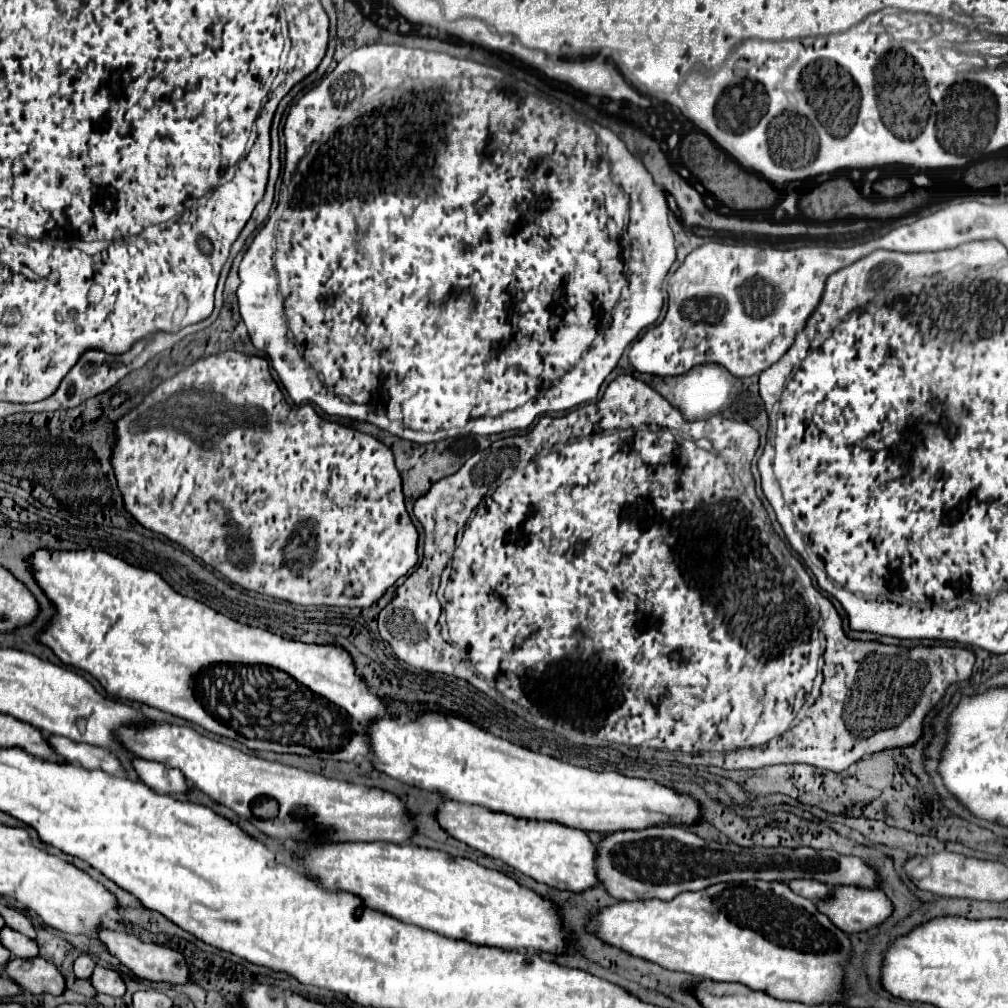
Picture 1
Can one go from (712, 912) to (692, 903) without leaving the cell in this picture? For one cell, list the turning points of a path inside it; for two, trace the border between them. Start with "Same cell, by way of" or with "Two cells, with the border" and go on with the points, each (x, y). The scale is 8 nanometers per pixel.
Same cell, by way of (708, 908)

